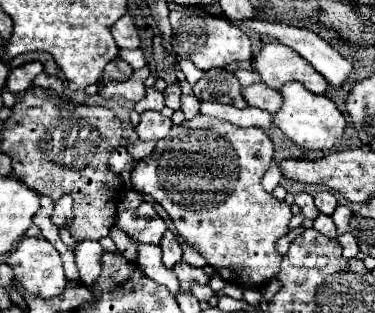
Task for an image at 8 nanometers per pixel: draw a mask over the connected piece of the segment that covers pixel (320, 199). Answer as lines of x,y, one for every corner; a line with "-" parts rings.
330,191
318,193
318,195
314,197
314,201
316,201
316,207
320,209
320,213
324,213
324,215
332,215
334,209
336,209
336,205
338,205
336,197
334,197

